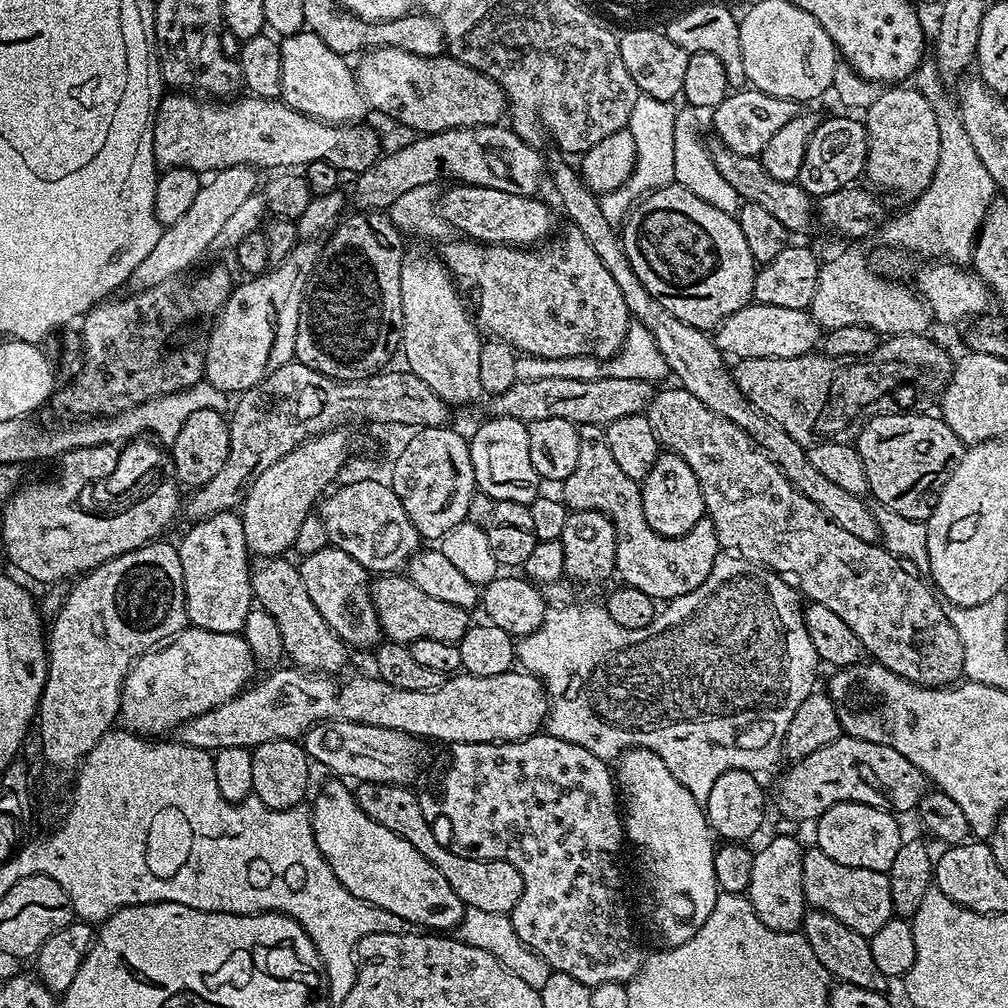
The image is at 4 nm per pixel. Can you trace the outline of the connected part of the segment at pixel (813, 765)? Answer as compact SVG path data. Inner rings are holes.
M841 735L834 742L822 746L822 750L814 750L806 758L787 765L789 768L780 776L776 784L776 808L788 820L809 820L815 822L820 819L830 806L838 806L842 802L854 802L881 808L884 812L901 814L908 812L919 805L920 800L930 791L930 781L910 758L902 758L898 750L878 742L866 742L853 736Z

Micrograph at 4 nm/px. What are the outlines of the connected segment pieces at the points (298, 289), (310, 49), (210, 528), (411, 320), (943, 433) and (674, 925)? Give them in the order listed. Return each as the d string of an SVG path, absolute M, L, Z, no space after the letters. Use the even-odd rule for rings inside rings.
M298 242L290 250L288 257L281 264L275 265L263 276L245 279L245 284L237 283L228 295L228 301L219 309L211 325L208 337L208 351L204 357L204 374L207 383L225 394L239 394L250 390L262 382L278 366L293 363L296 351L294 338L298 338L298 318L304 305L304 294L316 271L316 262L320 259L321 245L316 242Z
M305 30L285 36L280 40L280 53L282 54L282 90L279 99L286 106L308 115L311 119L332 125L354 124L365 119L364 112L367 113L369 107L356 81L353 65L345 57L330 50L330 46L326 46L326 42L318 38L318 34Z
M219 512L197 520L191 526L193 528L178 540L189 625L214 634L243 633L246 616L254 607L254 597L248 564L250 553L240 512Z
M409 251L405 255L402 266L402 357L408 363L405 364L407 371L418 374L418 378L422 378L422 382L449 406L472 404L485 395L482 381L478 379L482 336L463 303L456 281L441 259L436 257L435 260L424 252Z
M884 412L881 416L872 414L859 425L854 436L854 447L862 460L864 476L868 479L868 492L881 508L894 510L894 514L902 514L902 518L926 522L938 506L938 498L958 462L962 462L966 445L964 441L946 426L939 415L927 416L924 412Z
M628 748L624 752L621 752L618 759L614 764L614 779L619 795L624 796L628 801L623 801L622 812L630 812L632 816L632 824L634 824L634 836L636 836L635 842L631 847L634 852L640 855L640 864L644 868L648 868L644 872L644 880L648 883L648 920L652 923L654 931L660 935L661 945L676 948L682 942L690 942L690 938L694 938L694 934L698 934L698 930L702 926L702 922L706 922L706 918L710 918L710 910L714 910L714 902L718 895L718 889L716 887L716 879L714 878L714 854L716 848L712 840L714 841L714 833L708 826L708 820L704 816L704 810L701 801L694 798L694 794L690 794L690 790L686 790L686 786L682 786L682 782L678 782L678 778L674 778L674 774L670 774L670 770L666 770L666 762L662 762L662 758L658 758L658 754L654 754L650 750L645 748Z

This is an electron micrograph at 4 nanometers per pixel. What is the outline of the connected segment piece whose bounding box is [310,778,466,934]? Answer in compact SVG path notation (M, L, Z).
M329 779L329 784L316 796L316 805L311 805L312 829L314 830L314 842L318 842L318 850L326 858L326 862L334 870L338 882L354 894L354 898L364 900L367 904L373 904L376 908L386 910L406 922L410 922L420 930L435 930L444 934L455 929L464 919L465 904L450 890L450 882L438 874L438 870L410 842L398 838L386 826L378 826L374 818L366 818L362 806L358 806L353 789L343 779Z

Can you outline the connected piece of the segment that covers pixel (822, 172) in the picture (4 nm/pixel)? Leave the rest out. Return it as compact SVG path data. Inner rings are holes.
M842 114L846 116L832 116L829 120L821 119L817 123L814 134L806 146L806 158L802 158L802 170L798 170L798 178L795 183L799 184L802 190L806 190L808 195L819 198L826 194L834 194L838 190L855 185L856 180L865 175L868 163L868 130L863 119L857 118L852 114Z

